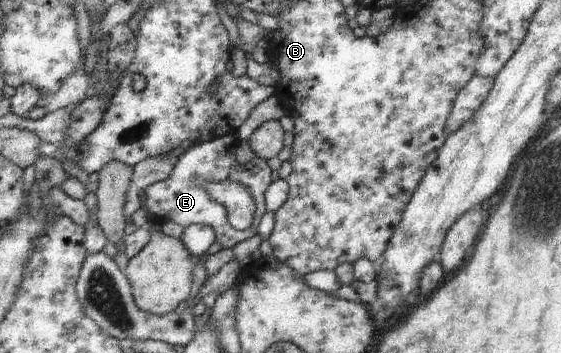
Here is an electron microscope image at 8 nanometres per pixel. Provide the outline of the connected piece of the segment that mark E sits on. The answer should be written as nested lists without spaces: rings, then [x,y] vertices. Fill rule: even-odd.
[[[228,134],[209,142],[195,144],[184,154],[179,156],[178,163],[174,167],[172,175],[168,179],[157,181],[145,188],[146,201],[144,205],[148,208],[156,221],[163,223],[173,221],[187,228],[190,225],[200,224],[212,227],[216,231],[216,241],[222,248],[231,248],[240,242],[249,240],[259,233],[259,227],[267,212],[266,192],[274,179],[272,169],[268,161],[255,155],[248,163],[240,164],[236,159],[236,149],[240,140],[235,134]],[[232,180],[242,183],[250,188],[250,193],[256,201],[257,211],[252,225],[247,230],[236,230],[228,221],[228,211],[224,205],[212,201],[212,198],[204,191],[204,183],[223,182]]]

